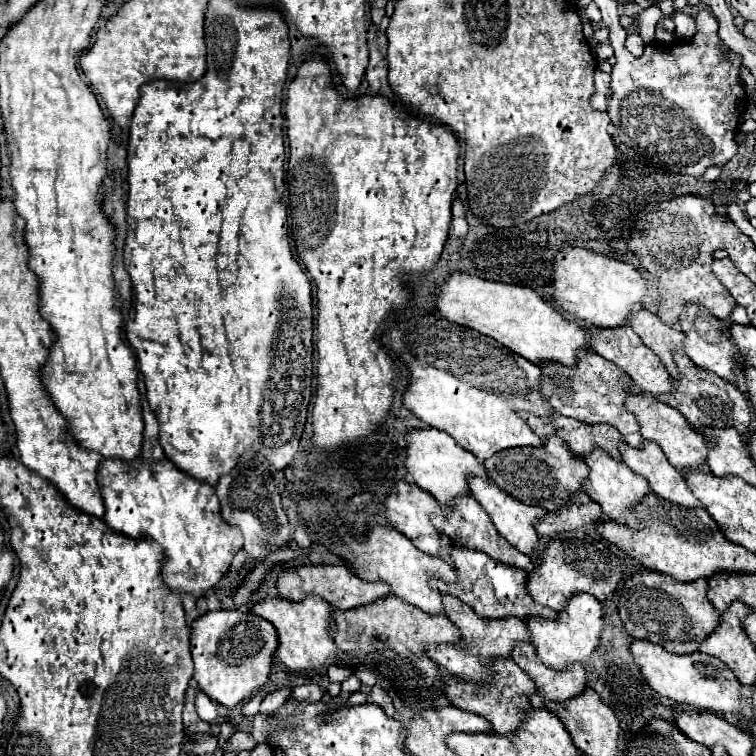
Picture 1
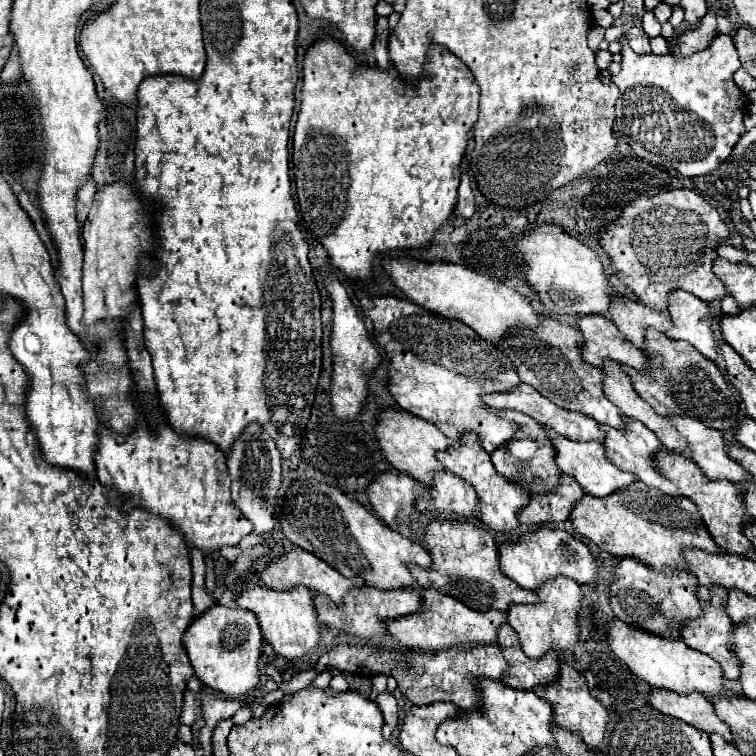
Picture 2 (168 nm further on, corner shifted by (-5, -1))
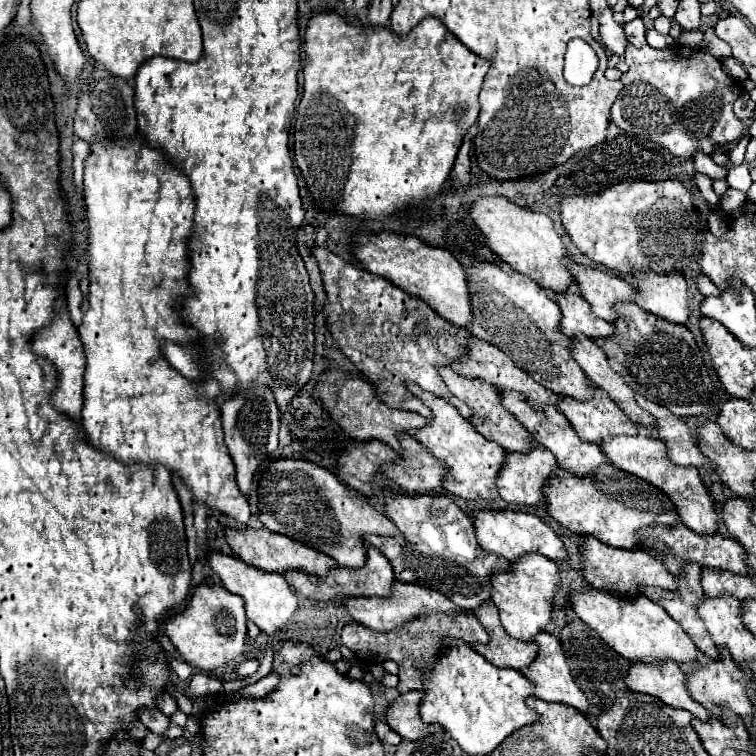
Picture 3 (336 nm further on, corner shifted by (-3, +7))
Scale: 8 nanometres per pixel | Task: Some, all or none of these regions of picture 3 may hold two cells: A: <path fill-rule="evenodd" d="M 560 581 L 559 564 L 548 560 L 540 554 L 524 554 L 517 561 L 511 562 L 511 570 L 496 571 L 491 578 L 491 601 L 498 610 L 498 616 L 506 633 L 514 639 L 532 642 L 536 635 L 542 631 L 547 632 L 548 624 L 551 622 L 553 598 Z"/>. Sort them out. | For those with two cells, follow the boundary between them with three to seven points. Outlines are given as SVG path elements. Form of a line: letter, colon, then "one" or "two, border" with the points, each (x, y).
A: one

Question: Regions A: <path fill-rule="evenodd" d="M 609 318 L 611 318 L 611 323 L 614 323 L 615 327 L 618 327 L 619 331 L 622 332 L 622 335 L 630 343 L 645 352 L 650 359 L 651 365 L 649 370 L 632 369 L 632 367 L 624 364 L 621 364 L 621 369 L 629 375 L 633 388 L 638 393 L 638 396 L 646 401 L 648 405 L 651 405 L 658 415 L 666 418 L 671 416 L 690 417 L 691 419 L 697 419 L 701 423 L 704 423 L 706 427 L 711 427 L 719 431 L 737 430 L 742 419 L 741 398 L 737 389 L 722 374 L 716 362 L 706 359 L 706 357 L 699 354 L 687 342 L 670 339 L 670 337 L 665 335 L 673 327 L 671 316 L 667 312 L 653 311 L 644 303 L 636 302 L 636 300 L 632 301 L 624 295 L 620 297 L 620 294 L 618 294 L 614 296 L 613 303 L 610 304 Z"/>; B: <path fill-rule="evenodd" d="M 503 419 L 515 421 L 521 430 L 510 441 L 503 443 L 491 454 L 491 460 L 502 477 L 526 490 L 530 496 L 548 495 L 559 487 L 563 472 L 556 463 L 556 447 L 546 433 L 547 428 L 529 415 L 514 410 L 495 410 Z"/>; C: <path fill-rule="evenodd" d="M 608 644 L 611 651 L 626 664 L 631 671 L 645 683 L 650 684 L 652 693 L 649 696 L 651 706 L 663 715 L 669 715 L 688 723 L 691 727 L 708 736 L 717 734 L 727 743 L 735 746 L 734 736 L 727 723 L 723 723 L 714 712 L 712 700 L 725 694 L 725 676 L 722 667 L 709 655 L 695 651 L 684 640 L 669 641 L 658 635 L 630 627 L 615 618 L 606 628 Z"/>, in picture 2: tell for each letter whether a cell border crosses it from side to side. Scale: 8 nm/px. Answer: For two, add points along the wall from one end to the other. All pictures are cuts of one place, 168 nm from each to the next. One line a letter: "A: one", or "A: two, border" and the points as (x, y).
A: two, border (664, 334), (650, 327), (645, 332), (646, 352)
B: one
C: two, border (654, 689), (673, 690), (680, 694), (696, 691), (711, 700)

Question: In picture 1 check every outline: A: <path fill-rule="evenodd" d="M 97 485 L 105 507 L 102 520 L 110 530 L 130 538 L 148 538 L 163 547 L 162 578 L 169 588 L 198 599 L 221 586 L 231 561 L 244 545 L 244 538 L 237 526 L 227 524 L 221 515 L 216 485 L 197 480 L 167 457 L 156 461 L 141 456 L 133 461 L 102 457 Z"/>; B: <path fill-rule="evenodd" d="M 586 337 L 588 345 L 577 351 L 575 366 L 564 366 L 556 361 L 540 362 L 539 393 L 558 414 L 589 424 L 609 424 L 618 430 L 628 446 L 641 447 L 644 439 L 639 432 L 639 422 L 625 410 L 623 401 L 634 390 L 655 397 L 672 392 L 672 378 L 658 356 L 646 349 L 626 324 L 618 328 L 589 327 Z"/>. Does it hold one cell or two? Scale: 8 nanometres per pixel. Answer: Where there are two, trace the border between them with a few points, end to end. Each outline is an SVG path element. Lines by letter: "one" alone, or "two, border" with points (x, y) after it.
A: one
B: two, border (587, 346), (615, 364), (630, 379), (633, 390)

